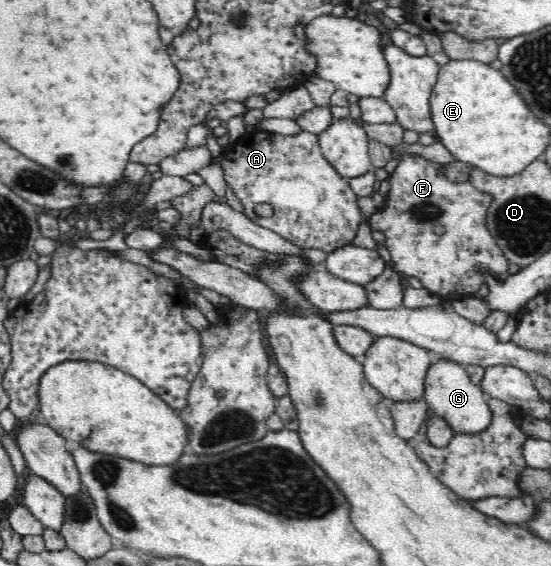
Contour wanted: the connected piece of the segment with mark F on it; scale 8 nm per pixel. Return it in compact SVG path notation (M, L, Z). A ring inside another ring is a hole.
M404 155L398 170L391 174L388 204L372 220L372 228L386 234L386 248L390 252L392 266L396 272L416 276L432 293L443 298L459 300L472 296L480 290L482 284L488 284L490 278L506 280L510 276L509 261L504 258L500 246L492 235L485 230L486 210L490 210L491 198L472 186L468 181L456 182L440 173L440 165L419 155ZM436 226L442 226L444 232L436 234Z

